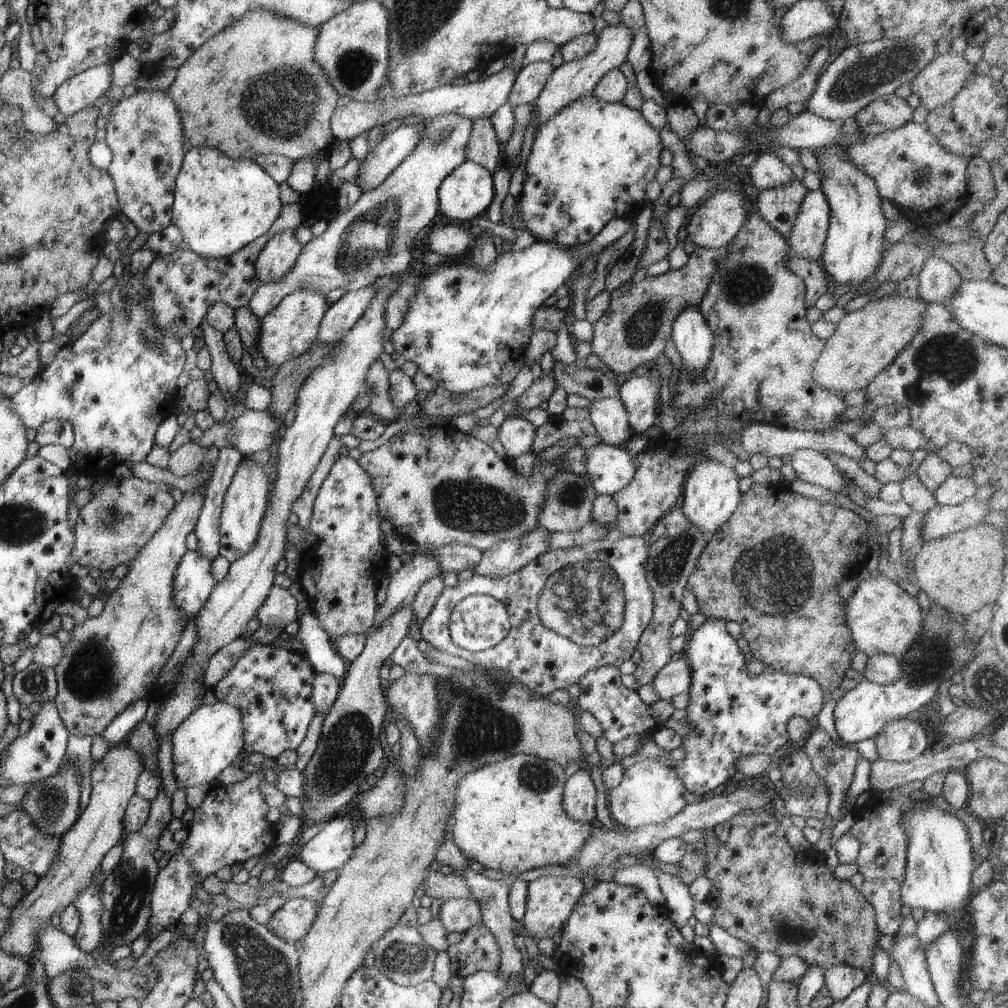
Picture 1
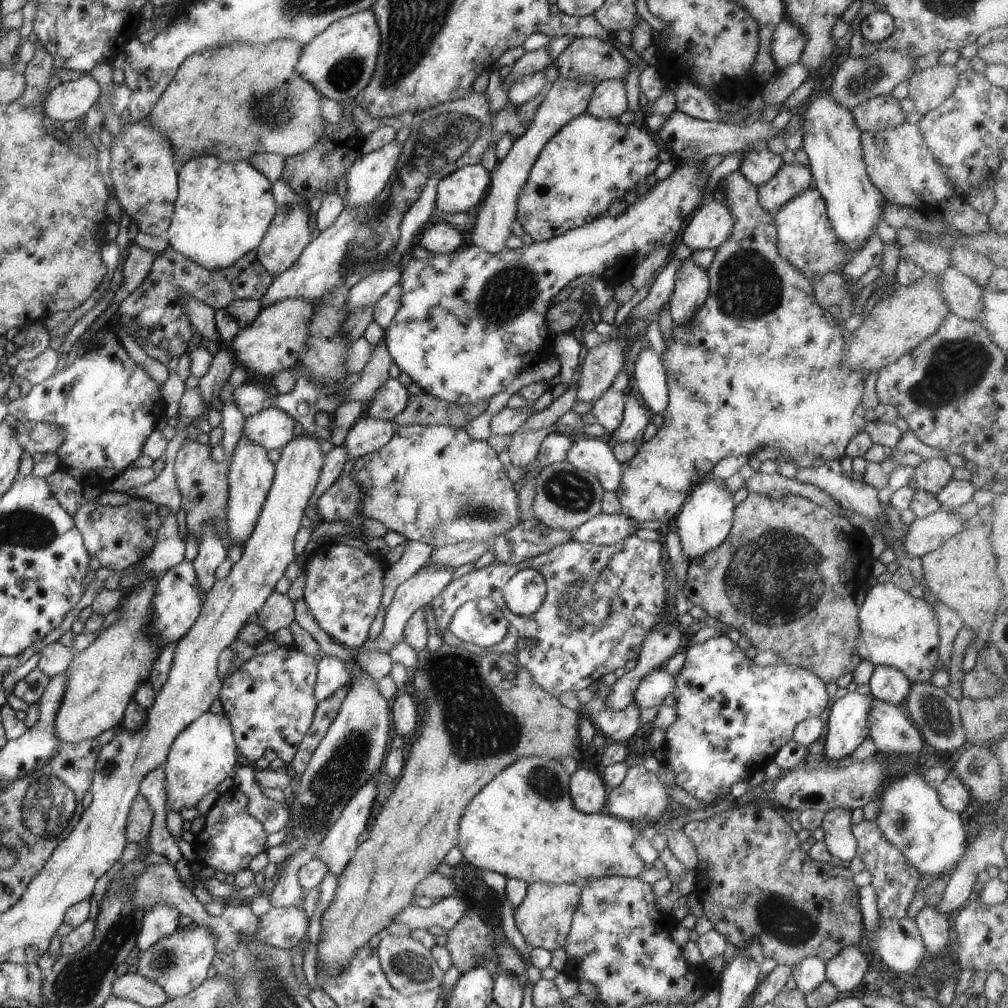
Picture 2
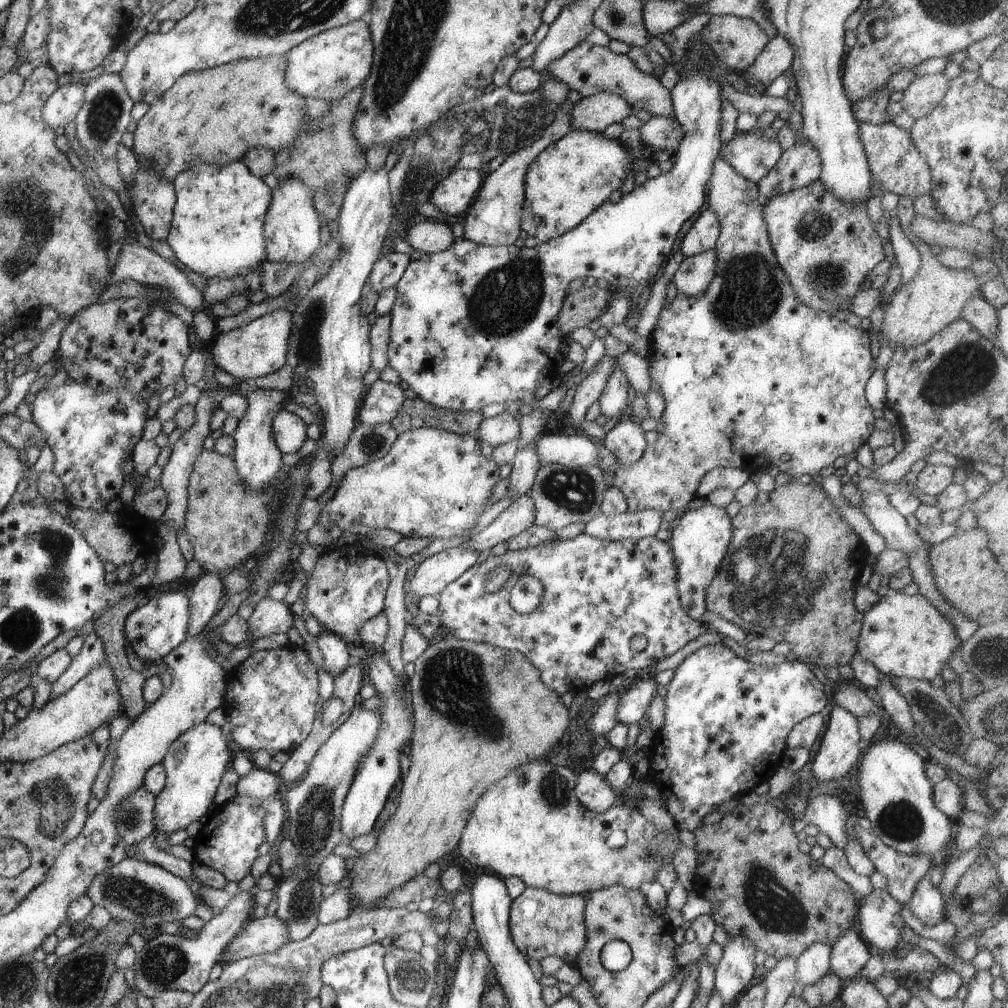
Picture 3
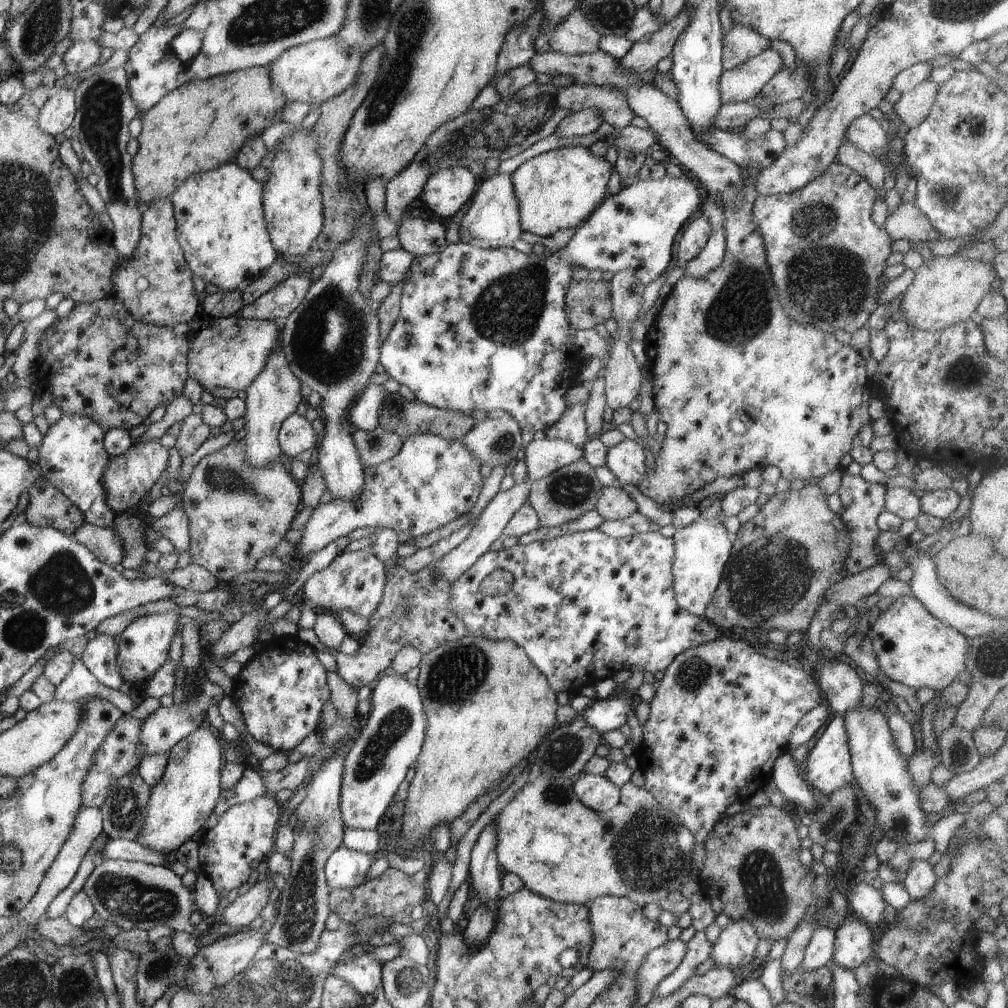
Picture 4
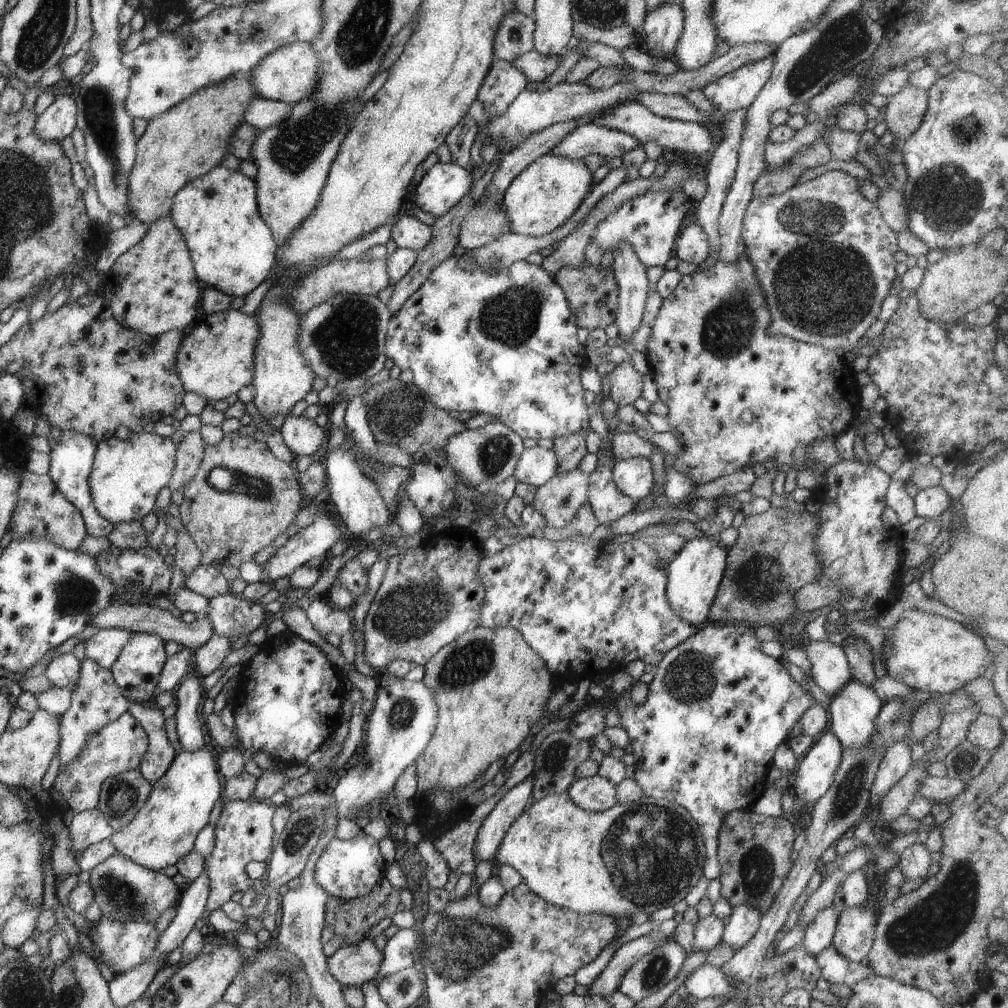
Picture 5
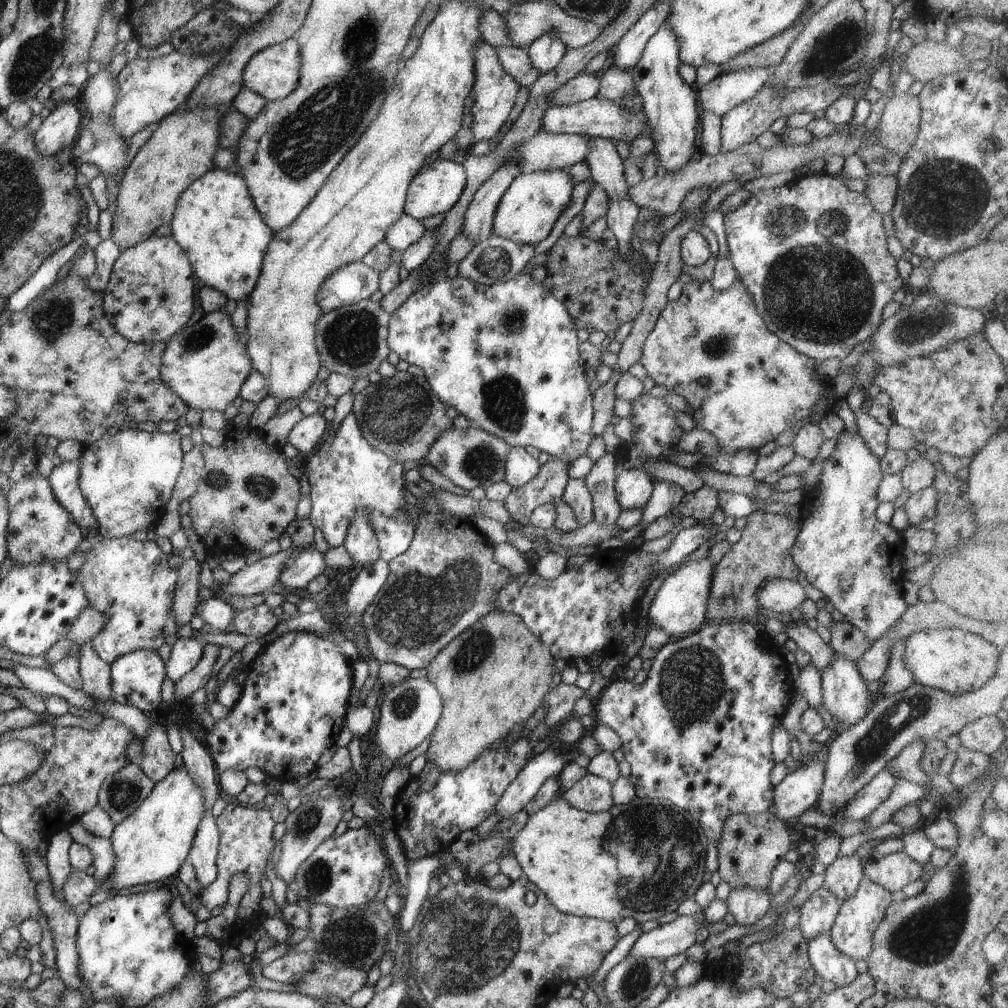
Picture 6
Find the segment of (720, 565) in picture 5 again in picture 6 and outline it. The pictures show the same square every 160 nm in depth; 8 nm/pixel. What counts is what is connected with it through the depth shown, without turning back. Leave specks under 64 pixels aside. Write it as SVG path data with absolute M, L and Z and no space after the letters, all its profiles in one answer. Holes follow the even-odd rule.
M710 558L703 560L692 560L688 564L681 564L680 568L670 574L664 580L662 586L656 592L650 608L648 608L648 620L664 630L668 636L681 638L693 634L700 629L706 621L708 598L712 588L712 577L714 576L714 564Z

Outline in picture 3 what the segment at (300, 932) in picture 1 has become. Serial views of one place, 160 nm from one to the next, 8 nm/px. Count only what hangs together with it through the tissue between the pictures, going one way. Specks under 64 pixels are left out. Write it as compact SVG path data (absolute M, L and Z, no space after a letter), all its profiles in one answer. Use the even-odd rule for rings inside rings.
M265 916L264 918L250 919L244 928L232 939L232 942L224 949L223 959L218 963L221 966L246 959L248 957L260 956L264 953L274 952L280 945L290 942L289 932L286 925L276 916Z

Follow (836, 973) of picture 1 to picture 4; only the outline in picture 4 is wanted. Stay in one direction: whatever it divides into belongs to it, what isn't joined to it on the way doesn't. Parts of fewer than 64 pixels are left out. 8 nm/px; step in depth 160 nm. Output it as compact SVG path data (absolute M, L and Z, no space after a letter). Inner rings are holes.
M848 914L835 930L833 961L854 970L874 955L874 929L854 914Z

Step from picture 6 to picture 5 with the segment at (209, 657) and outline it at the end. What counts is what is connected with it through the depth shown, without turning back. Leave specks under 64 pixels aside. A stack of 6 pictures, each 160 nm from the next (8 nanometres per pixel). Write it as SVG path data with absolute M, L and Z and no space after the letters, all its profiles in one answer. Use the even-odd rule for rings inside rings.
M214 633L206 644L195 650L193 669L200 673L202 678L212 674L231 652L232 641L228 639L232 640L232 638L220 637Z

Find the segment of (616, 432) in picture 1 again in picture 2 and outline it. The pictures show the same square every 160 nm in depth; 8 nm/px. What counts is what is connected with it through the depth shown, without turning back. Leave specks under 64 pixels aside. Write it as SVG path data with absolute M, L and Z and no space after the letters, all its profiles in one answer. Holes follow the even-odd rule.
M610 387L593 404L592 414L598 418L598 422L612 434L623 420L625 409L624 392L616 391Z

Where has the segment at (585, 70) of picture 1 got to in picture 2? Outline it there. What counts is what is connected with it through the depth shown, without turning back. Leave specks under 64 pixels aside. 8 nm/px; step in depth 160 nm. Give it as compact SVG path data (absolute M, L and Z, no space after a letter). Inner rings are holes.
M560 76L554 82L533 116L528 130L513 142L508 154L498 161L496 168L490 173L488 192L473 211L472 244L482 247L489 253L497 253L507 248L506 240L512 234L512 224L517 220L518 195L526 184L534 161L544 145L565 124L585 112L594 86L596 85L579 83Z

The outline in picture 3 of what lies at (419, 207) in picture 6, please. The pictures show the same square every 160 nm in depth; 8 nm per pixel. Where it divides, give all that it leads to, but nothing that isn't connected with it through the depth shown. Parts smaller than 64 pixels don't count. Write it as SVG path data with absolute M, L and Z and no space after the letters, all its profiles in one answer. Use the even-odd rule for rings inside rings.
M456 168L436 184L427 201L448 216L462 216L476 198L483 178L479 169Z

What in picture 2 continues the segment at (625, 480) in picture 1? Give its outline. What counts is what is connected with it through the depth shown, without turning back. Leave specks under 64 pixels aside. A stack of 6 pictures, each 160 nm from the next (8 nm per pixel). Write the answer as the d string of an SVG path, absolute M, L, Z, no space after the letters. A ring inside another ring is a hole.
M596 437L574 438L565 460L597 476L606 491L615 491L620 484L622 463L615 457L613 447Z

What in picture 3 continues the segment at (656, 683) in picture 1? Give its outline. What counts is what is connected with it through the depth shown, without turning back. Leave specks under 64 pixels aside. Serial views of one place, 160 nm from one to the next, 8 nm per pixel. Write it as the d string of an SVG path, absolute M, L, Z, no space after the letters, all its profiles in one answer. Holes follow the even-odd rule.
M636 679L632 688L619 698L617 723L629 726L634 722L643 722L647 718L646 709L656 695L656 682L653 679Z

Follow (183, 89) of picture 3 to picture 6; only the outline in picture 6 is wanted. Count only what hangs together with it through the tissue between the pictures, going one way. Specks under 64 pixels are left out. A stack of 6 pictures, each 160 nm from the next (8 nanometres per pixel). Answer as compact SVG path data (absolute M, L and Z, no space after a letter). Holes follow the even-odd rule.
M210 106L210 108L184 108L172 112L160 120L153 127L152 136L142 144L138 154L134 156L130 166L123 174L122 182L118 185L120 190L116 196L116 212L113 214L112 240L120 246L120 250L126 250L136 246L138 242L146 240L156 228L162 224L168 224L172 219L174 210L178 207L179 199L188 187L198 178L201 178L206 172L211 171L214 166L214 152L218 149L218 140L220 140L220 121L223 119L223 113Z

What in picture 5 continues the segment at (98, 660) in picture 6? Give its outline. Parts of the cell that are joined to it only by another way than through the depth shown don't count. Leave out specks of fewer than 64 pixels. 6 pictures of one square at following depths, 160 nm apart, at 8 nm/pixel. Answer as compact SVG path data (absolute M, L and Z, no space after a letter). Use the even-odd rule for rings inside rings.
M85 657L81 662L79 679L74 687L71 705L62 715L62 737L59 744L61 765L71 763L87 743L91 734L98 732L106 724L114 722L120 715L128 712L131 701L123 695L122 689L115 683L111 669L105 669L100 663Z

